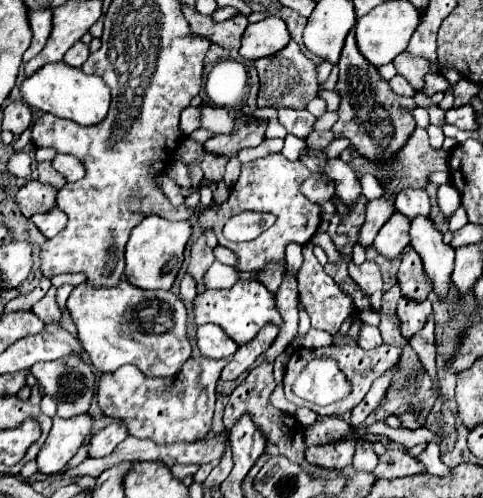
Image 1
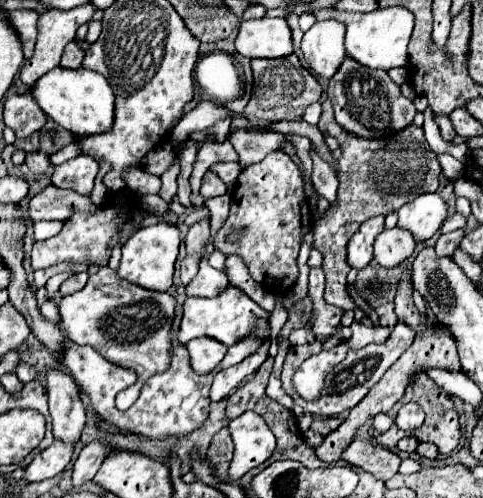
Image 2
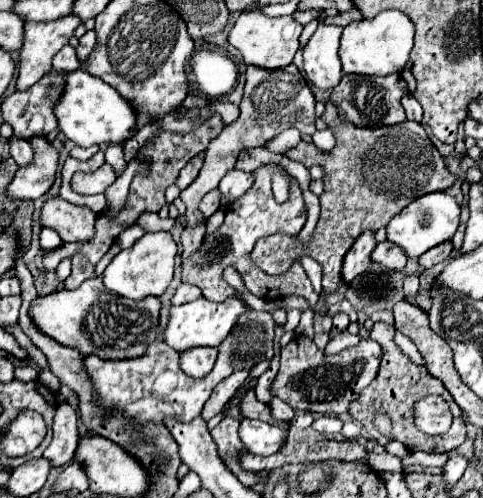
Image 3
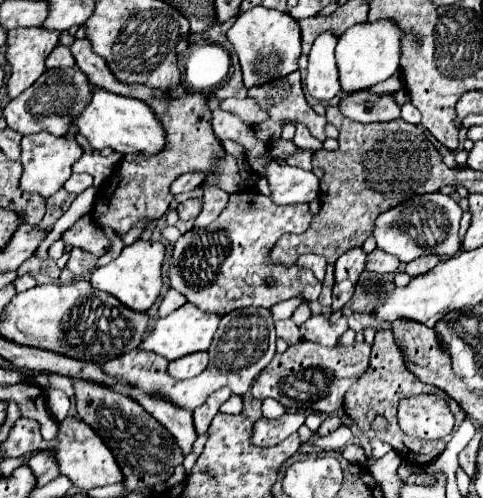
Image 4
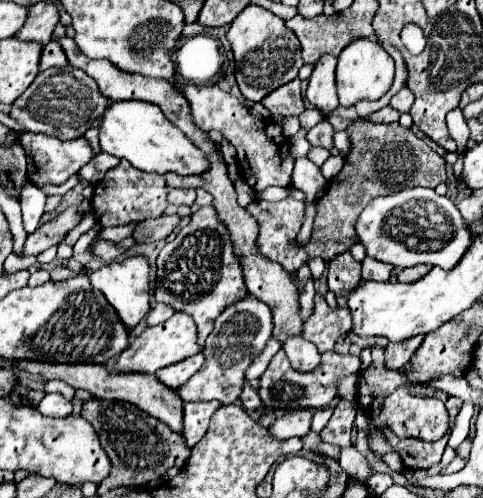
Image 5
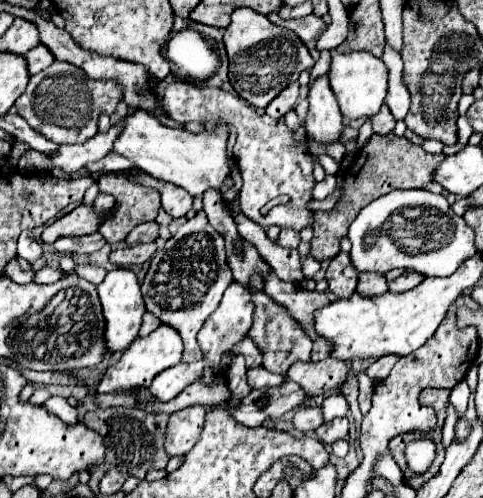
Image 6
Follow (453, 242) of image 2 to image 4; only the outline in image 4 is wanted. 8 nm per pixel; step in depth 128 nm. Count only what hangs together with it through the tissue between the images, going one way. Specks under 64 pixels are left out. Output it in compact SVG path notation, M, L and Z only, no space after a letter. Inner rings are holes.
M420 256L418 260L408 262L406 272L408 272L410 276L420 276L420 274L430 272L438 262L440 262L440 256Z

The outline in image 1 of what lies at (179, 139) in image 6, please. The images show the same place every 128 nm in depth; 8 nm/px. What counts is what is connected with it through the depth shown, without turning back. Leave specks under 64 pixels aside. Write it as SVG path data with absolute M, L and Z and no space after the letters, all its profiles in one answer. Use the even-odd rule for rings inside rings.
M64 62L46 64L44 68L38 68L32 76L26 76L20 92L28 106L42 112L52 112L58 118L74 120L82 126L98 124L100 120L104 120L110 106L110 88L102 82L100 76L88 76L80 68L72 68Z

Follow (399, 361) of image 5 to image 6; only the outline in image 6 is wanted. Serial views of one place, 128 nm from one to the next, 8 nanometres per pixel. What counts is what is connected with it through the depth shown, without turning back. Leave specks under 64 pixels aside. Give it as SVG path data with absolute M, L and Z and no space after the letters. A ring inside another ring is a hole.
M382 356L382 358L378 358L376 362L372 362L370 366L368 366L368 376L372 378L372 380L380 380L380 378L386 378L388 374L390 374L390 370L392 370L392 366L398 362L398 358L400 356Z

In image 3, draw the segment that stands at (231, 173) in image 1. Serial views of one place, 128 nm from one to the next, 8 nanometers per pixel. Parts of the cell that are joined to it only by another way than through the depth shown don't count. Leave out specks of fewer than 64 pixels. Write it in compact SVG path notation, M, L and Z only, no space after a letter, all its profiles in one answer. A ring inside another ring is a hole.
M290 64L278 70L266 70L266 68L254 68L248 66L246 70L246 86L244 86L244 98L240 102L240 116L236 122L224 126L224 130L218 134L216 140L212 140L212 144L206 150L206 162L196 178L196 182L180 192L180 198L186 202L188 210L186 210L186 228L194 228L198 224L202 224L206 218L200 212L198 204L202 200L202 196L210 190L214 190L220 180L235 167L238 152L242 148L252 148L252 146L262 146L266 140L274 138L276 134L280 134L286 128L298 128L302 134L313 135L316 132L314 120L314 104L316 98L308 86L308 82L304 80L304 76L300 74L300 70Z

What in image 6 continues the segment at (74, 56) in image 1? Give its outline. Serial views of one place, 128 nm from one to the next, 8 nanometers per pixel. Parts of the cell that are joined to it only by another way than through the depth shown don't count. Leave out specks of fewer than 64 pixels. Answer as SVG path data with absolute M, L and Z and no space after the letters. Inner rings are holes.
M44 44L32 48L28 54L26 54L26 60L28 60L28 70L30 74L38 74L42 72L44 68L48 68L56 58L52 56L52 52L48 52L48 48L44 48Z

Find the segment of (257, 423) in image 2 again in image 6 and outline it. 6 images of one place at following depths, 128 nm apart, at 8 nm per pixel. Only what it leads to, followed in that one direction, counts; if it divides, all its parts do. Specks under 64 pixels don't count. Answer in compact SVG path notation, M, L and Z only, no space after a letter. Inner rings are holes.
M302 406L302 408L294 414L294 418L292 418L294 430L296 430L296 432L302 432L302 434L314 432L320 424L322 424L322 412L320 412L320 406L316 406L316 408Z

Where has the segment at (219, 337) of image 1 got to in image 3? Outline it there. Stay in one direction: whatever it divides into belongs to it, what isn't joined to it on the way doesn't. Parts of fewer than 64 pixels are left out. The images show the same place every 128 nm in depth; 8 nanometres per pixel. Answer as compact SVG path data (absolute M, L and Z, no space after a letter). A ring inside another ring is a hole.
M190 348L180 356L182 370L192 378L204 378L216 364L216 348Z

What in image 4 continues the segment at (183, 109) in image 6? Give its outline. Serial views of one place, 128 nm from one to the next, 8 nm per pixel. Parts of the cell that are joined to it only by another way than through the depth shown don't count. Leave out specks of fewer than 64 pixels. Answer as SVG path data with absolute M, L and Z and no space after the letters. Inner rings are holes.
M214 94L208 96L208 106L210 106L212 114L214 114L214 120L212 120L214 134L218 138L230 138L230 140L242 144L248 150L248 162L250 162L252 170L258 172L258 174L262 174L262 166L260 166L260 162L256 158L264 156L268 160L268 146L262 144L262 142L258 142L254 138L252 128L248 124L244 124L236 114L220 110L218 98Z

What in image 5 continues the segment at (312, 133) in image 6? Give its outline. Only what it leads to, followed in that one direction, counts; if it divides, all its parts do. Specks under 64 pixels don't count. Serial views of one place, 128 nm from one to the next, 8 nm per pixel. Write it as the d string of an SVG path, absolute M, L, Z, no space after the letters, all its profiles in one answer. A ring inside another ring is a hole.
M332 54L320 56L320 60L314 64L312 76L308 80L306 98L322 114L328 114L330 110L334 110L338 106L336 82L334 82L334 68L336 68L336 58Z

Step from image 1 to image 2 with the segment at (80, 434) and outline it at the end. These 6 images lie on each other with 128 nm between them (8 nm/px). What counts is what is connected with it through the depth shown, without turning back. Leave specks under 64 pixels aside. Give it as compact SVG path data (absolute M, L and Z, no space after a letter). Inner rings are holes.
M54 440L52 446L48 446L38 456L34 456L30 466L26 468L24 480L40 482L56 476L70 464L72 454L74 454L74 444L64 444L62 440Z

